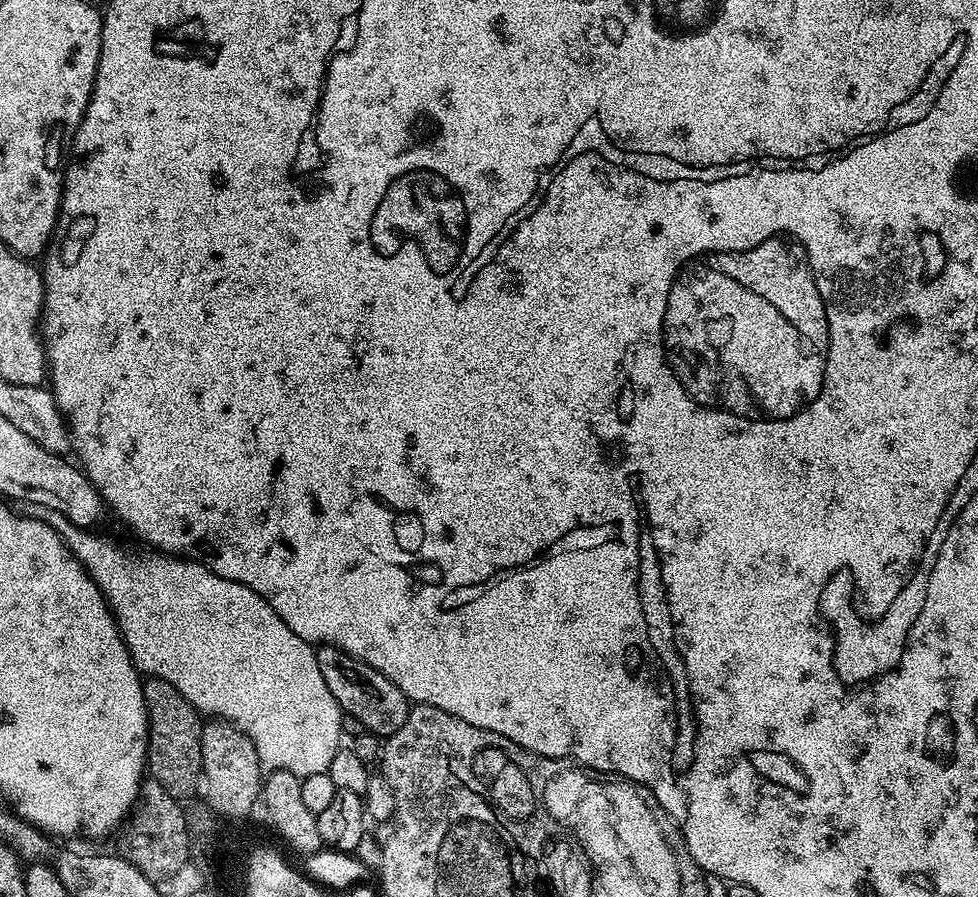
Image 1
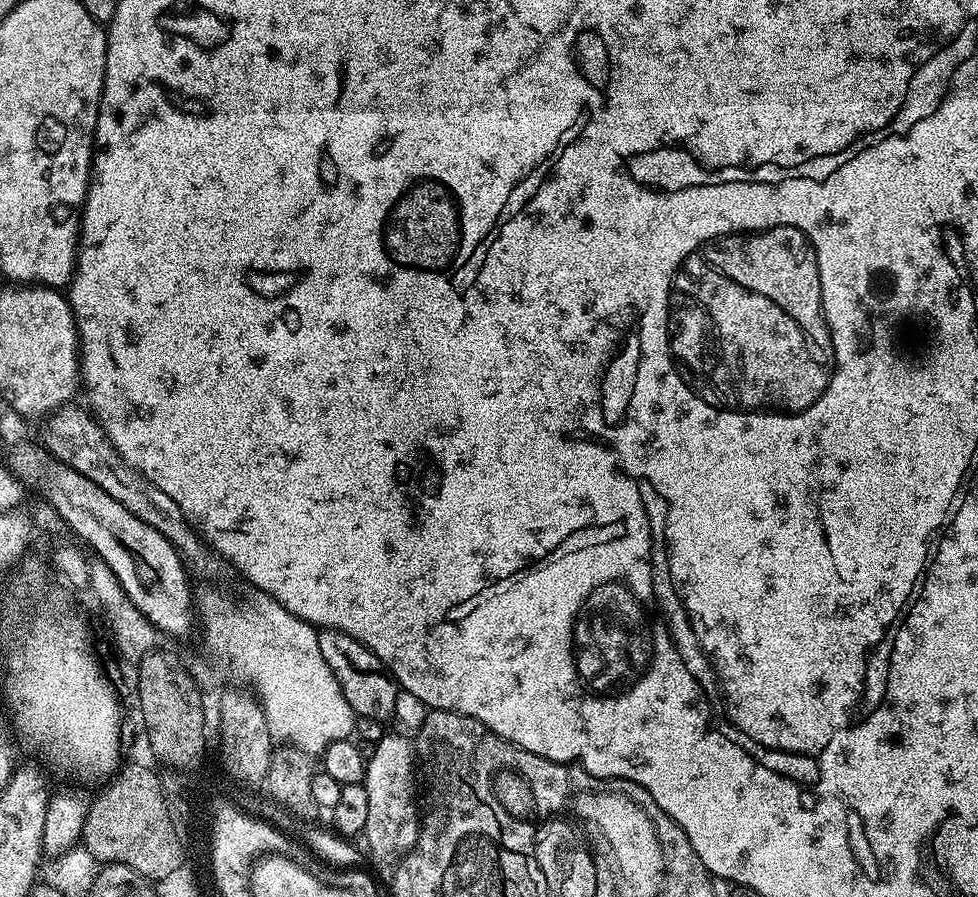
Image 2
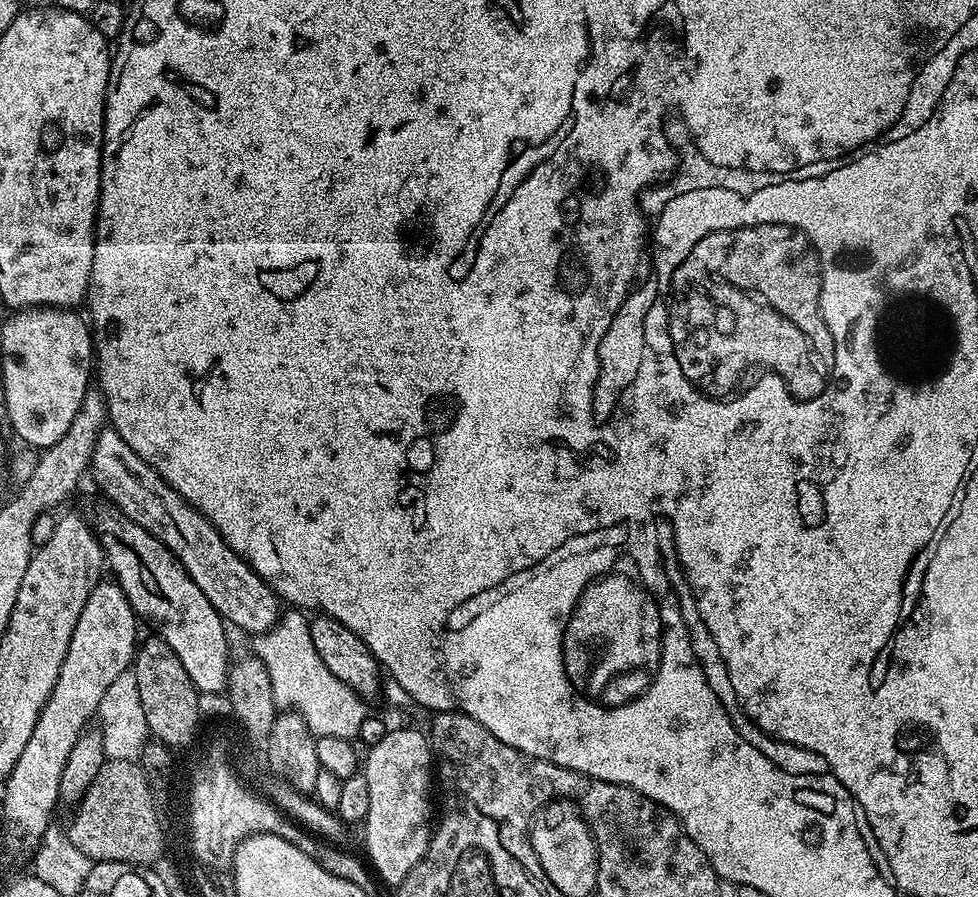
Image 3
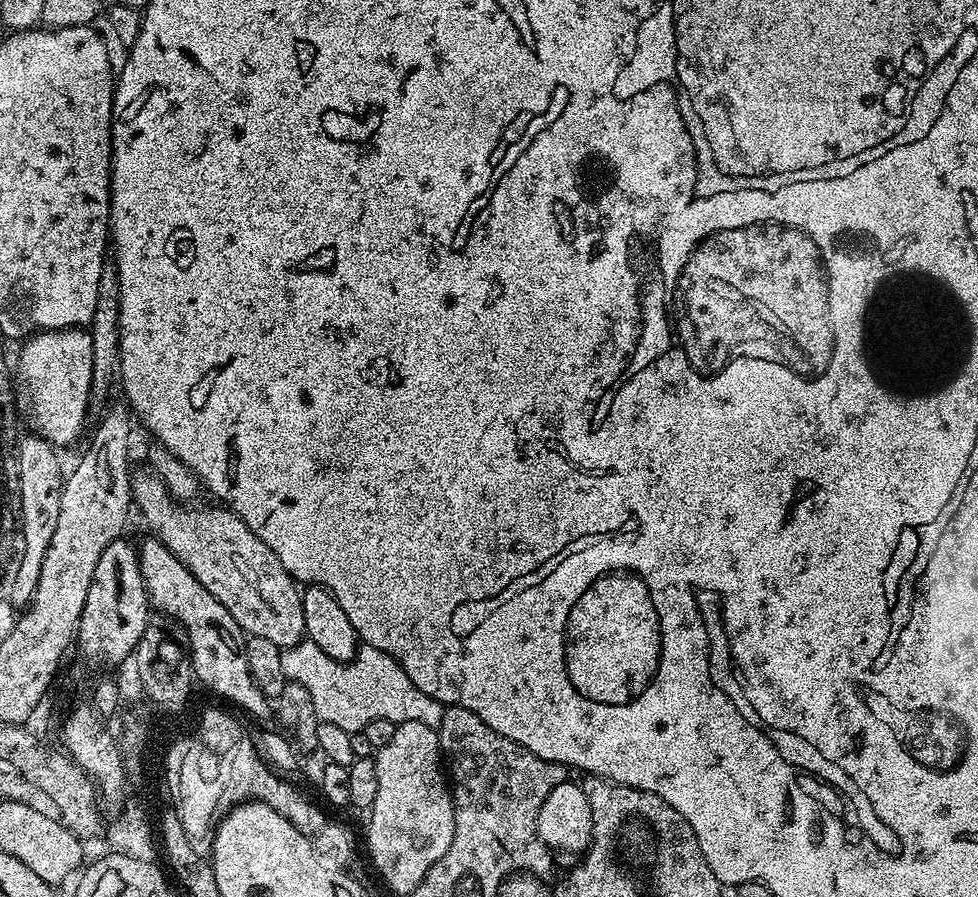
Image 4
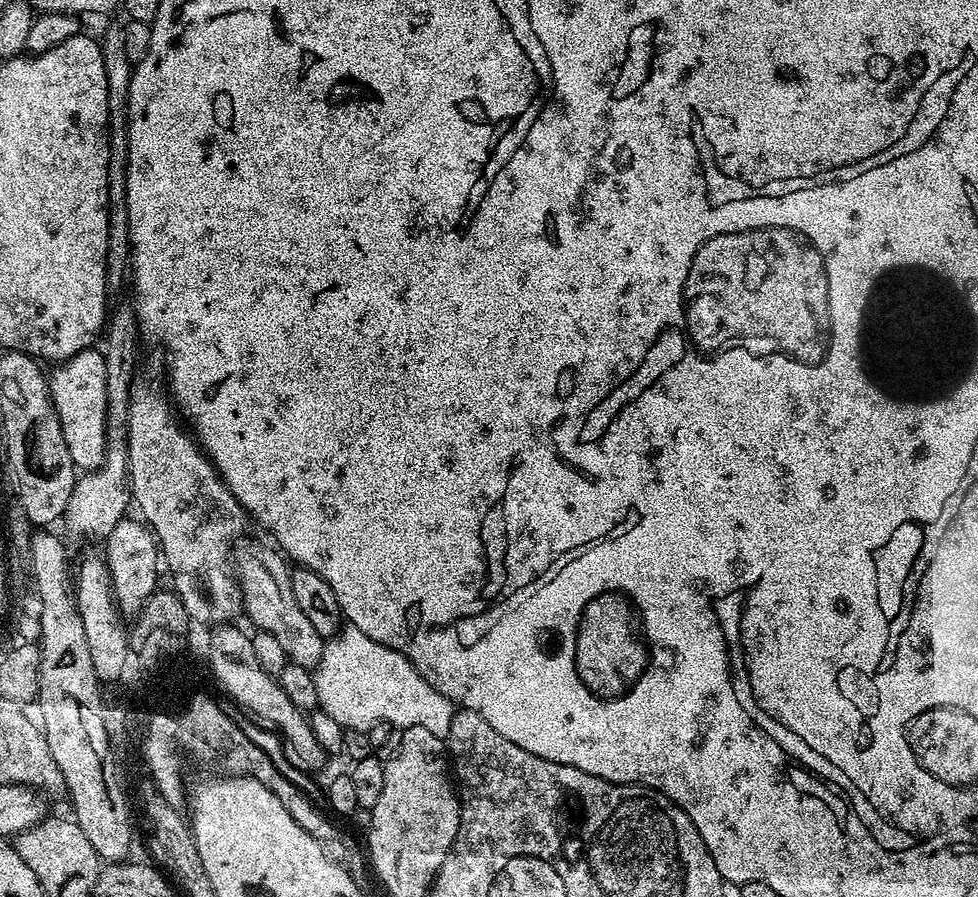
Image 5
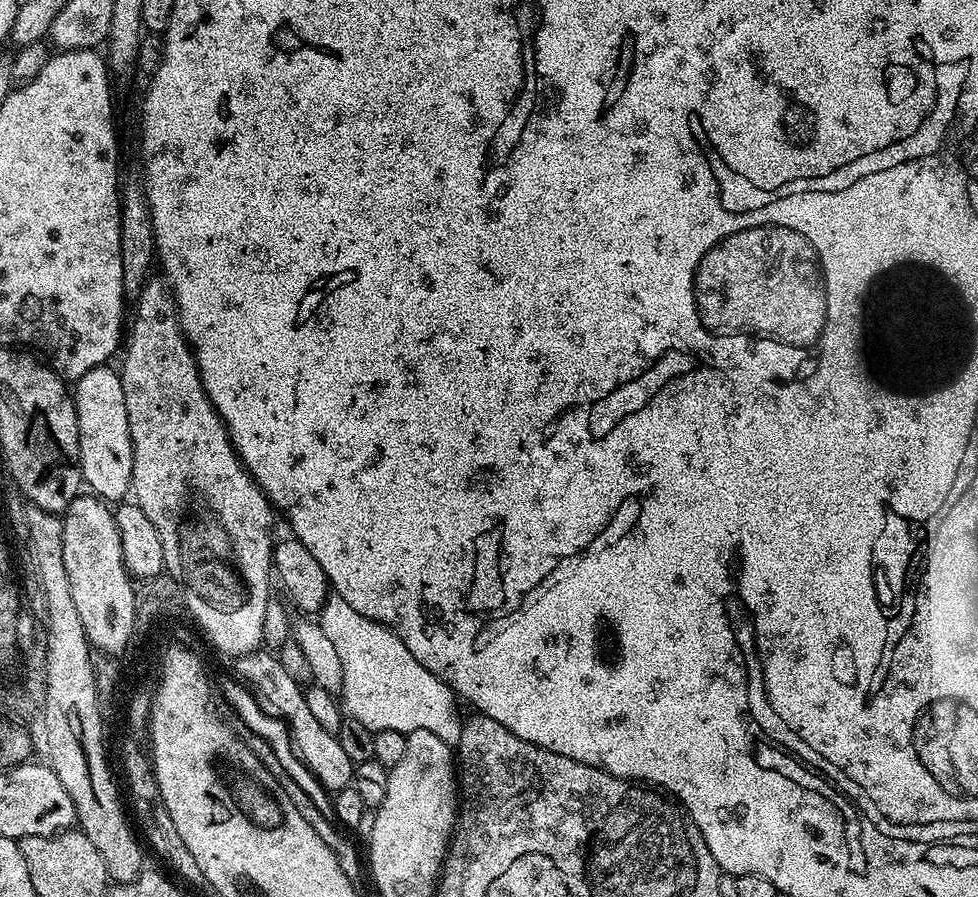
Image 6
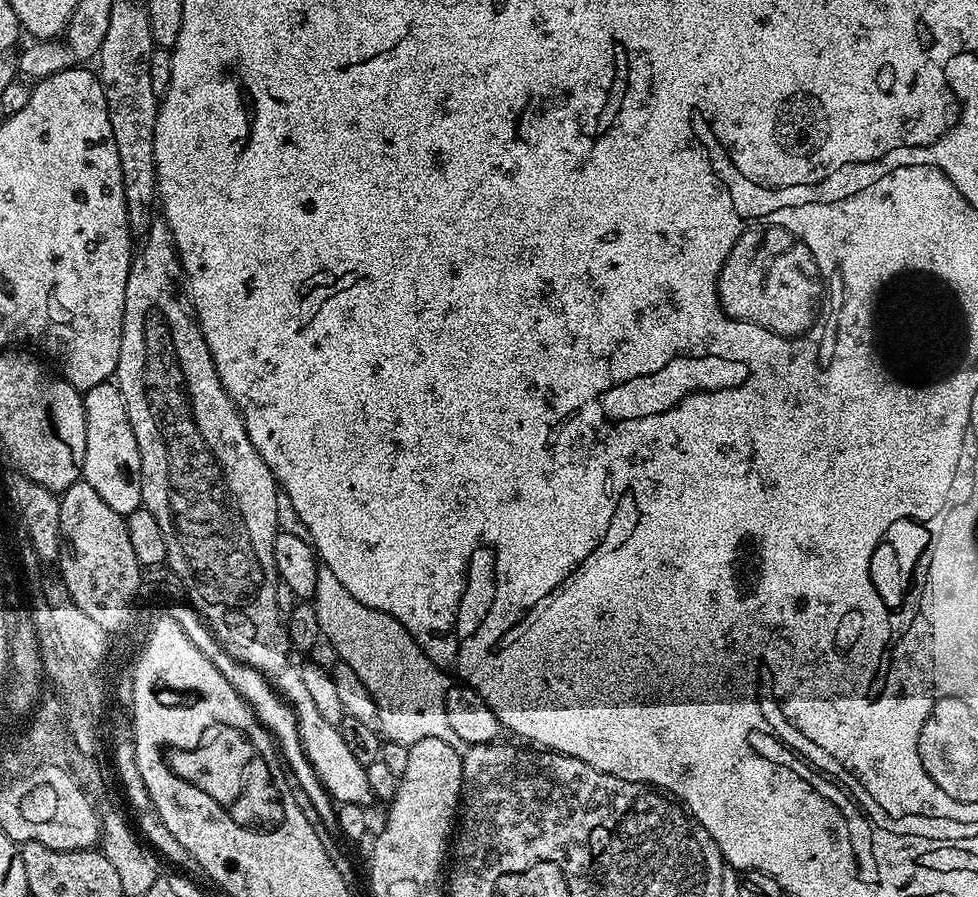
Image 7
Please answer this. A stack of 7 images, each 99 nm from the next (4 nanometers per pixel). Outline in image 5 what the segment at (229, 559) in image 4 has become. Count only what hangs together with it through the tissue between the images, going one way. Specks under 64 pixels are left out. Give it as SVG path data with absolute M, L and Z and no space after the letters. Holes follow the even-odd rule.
M248 548L240 556L238 585L242 593L242 604L246 616L252 619L252 628L276 636L291 663L301 664L312 670L320 663L324 654L325 637L314 630L314 625L298 606L292 589L290 568L279 551L267 552L264 548Z

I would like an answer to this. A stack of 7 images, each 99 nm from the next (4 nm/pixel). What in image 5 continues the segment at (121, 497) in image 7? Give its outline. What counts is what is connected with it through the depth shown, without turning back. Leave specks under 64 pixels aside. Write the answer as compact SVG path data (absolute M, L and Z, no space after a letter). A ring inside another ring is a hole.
M95 347L85 348L83 352L74 354L63 361L47 377L49 394L56 407L65 444L69 448L70 458L80 470L91 470L100 467L104 461L106 438L104 423L106 422L106 363Z

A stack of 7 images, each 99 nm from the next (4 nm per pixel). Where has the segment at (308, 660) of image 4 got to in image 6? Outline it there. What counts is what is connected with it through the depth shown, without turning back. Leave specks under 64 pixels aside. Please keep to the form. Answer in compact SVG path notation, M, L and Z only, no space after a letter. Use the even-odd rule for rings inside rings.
M335 594L329 595L324 603L318 623L342 662L342 708L349 717L362 722L375 734L407 734L421 728L430 730L451 746L459 745L462 724L459 719L456 721L457 697L406 650L392 629L358 614L350 602Z

